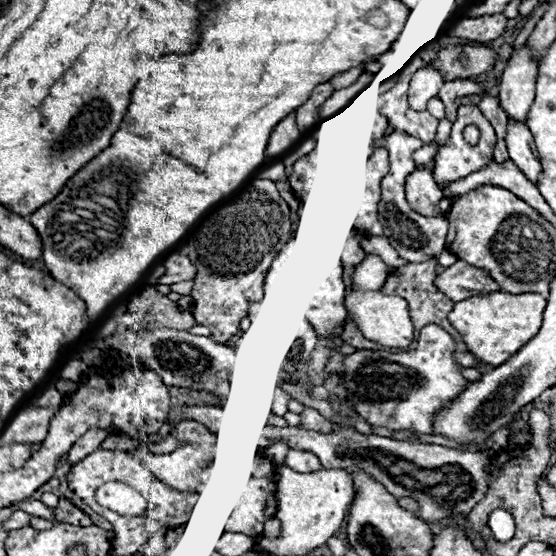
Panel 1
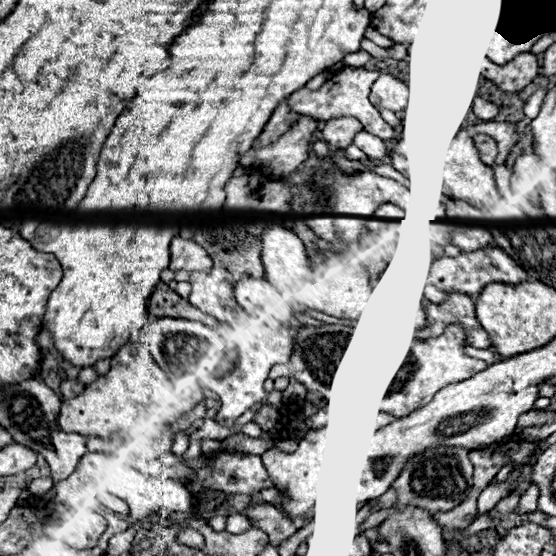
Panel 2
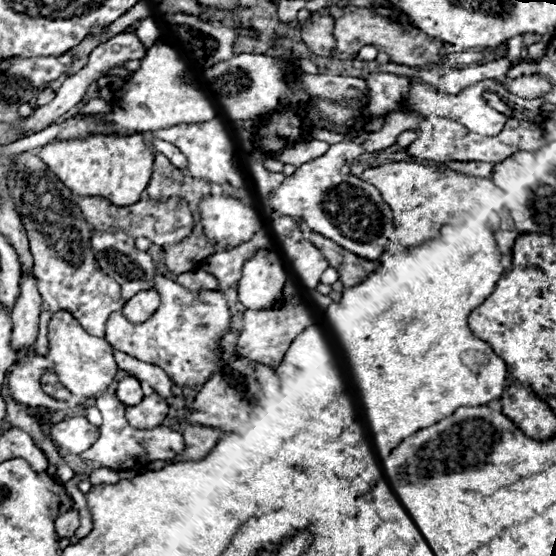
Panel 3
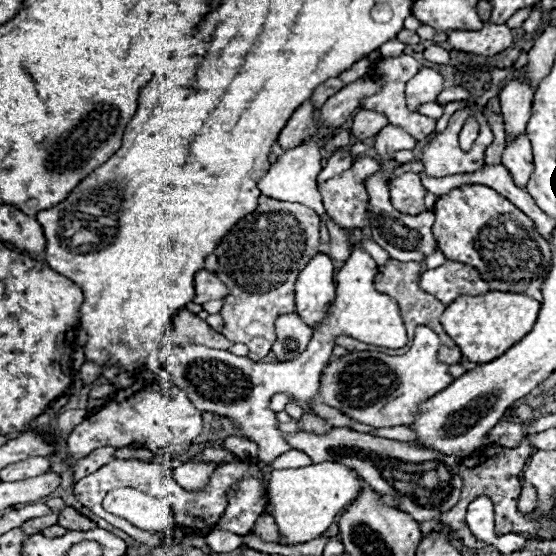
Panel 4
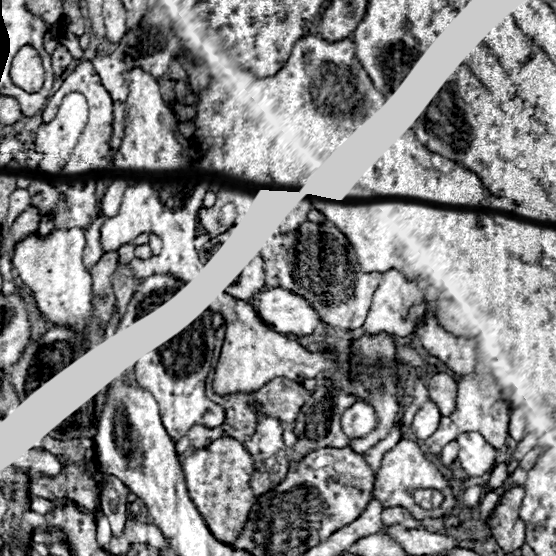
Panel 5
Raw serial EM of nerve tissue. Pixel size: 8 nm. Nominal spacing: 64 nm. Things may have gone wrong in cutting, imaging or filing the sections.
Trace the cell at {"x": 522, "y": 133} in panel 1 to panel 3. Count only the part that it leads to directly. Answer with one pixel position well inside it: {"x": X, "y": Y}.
{"x": 8, "y": 279}

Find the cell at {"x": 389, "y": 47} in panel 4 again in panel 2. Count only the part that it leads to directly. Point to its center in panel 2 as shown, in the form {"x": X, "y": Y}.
{"x": 354, "y": 59}

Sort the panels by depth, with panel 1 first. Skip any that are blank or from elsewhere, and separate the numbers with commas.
1, 4, 5, 2, 3

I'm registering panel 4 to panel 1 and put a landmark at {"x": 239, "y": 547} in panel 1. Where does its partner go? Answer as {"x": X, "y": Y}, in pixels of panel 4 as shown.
{"x": 229, "y": 546}

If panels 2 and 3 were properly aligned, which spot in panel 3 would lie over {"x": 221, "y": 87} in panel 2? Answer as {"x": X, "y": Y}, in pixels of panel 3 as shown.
{"x": 267, "y": 476}

